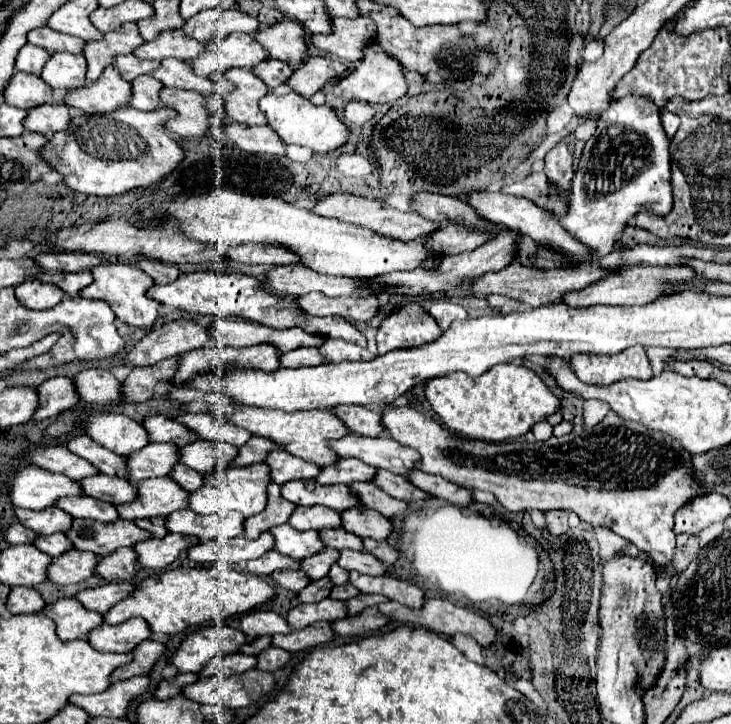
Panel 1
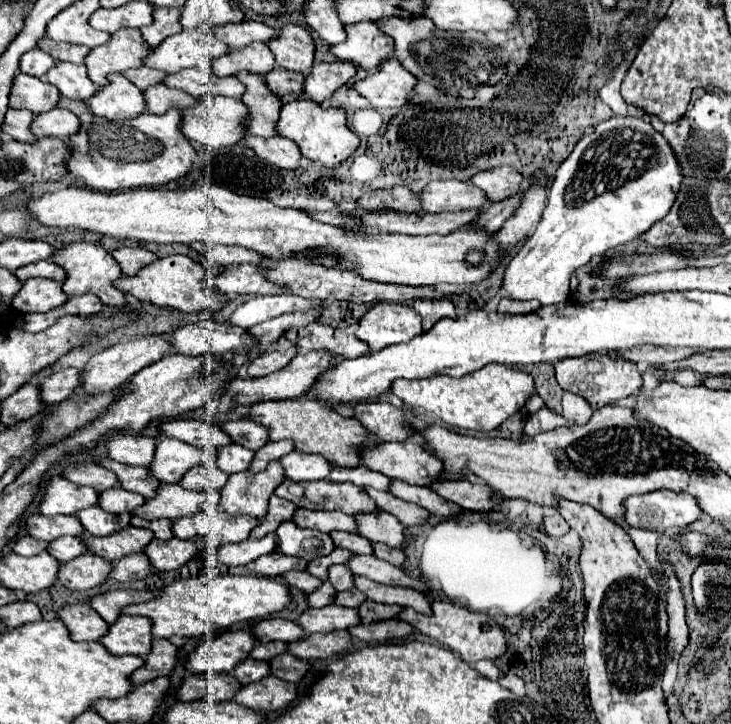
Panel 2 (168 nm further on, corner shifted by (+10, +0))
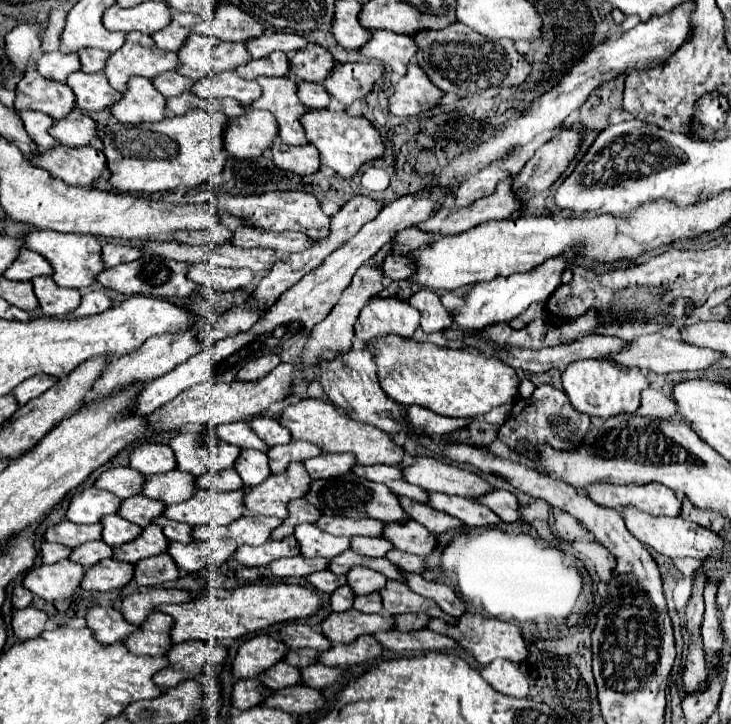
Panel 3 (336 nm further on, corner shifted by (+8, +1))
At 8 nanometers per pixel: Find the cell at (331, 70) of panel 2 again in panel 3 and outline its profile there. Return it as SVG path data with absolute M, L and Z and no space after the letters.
M344 63L324 81L326 91L344 105L352 105L356 99L364 99L382 81L384 67L378 63Z

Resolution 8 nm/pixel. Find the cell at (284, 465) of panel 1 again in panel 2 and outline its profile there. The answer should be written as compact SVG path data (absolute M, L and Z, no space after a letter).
M290 452L280 458L284 474L292 482L302 482L302 478L318 478L324 480L330 474L330 462L320 458L318 454Z

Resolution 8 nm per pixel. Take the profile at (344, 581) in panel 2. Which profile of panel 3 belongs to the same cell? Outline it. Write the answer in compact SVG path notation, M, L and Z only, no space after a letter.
M352 567L348 577L348 585L358 593L358 595L368 595L368 593L376 593L380 589L384 589L386 585L386 577L378 571L372 571L368 567Z

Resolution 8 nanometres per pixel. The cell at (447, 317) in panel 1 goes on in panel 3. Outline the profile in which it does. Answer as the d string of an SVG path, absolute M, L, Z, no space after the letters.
M418 289L416 293L412 293L408 303L420 311L420 327L424 329L424 333L438 333L452 325L452 317L448 315L444 305L440 303L440 297L434 291Z

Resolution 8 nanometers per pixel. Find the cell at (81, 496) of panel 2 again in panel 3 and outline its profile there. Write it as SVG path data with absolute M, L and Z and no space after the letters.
M90 487L76 493L66 515L68 515L68 521L72 523L100 523L102 517L116 515L120 509L120 503L122 503L120 497L108 491Z

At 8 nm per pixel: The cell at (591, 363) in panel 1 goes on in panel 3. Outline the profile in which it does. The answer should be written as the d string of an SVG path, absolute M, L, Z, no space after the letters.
M586 359L570 363L568 369L562 373L562 383L574 409L578 409L580 413L588 413L590 417L602 417L602 419L620 413L634 415L636 409L640 407L640 393L648 387L648 379L640 369L620 367L604 359Z

